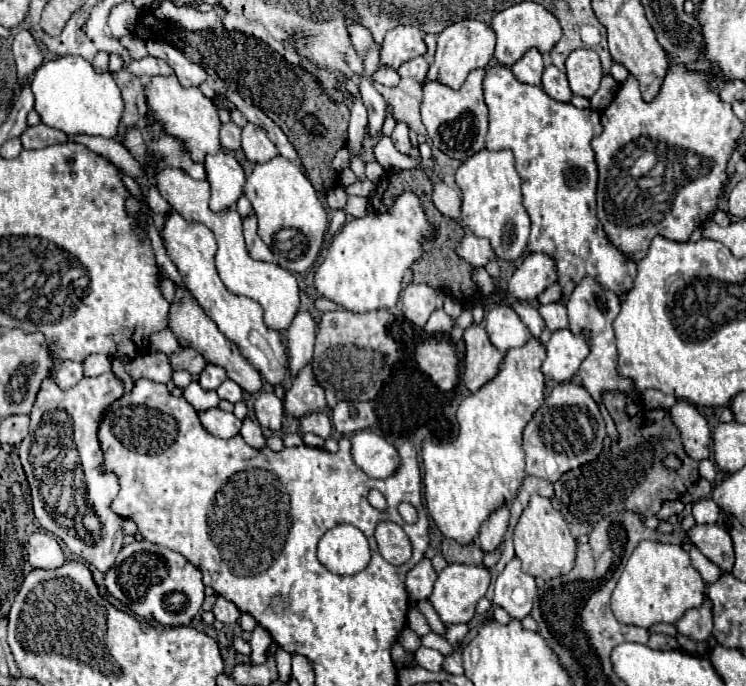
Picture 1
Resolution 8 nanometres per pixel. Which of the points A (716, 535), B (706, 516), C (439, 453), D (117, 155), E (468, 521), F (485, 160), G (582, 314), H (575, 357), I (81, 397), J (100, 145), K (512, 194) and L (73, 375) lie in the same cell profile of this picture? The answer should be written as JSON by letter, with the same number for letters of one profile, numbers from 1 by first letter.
{"A":1,"B":2,"C":3,"D":4,"E":3,"F":5,"G":6,"H":7,"I":8,"J":4,"K":5,"L":9}

